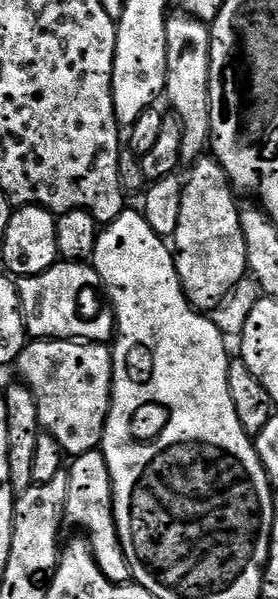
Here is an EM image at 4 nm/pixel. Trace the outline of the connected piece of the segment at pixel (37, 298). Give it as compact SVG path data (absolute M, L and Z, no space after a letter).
M56 262L41 274L22 277L17 287L28 337L37 340L94 341L95 320L83 313L83 303L98 284L99 276L87 262Z

